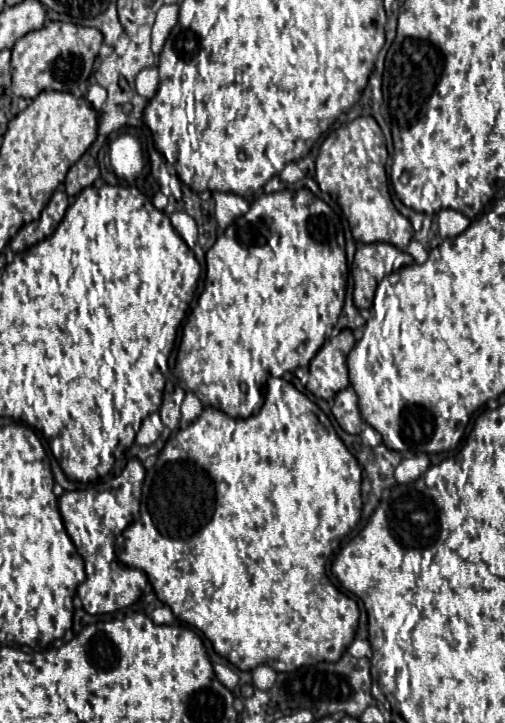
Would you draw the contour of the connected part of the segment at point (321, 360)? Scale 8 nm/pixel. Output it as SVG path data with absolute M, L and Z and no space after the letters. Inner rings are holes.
M342 330L336 338L324 342L320 352L309 364L309 380L306 388L316 396L330 400L340 390L348 388L348 368L346 356L354 348L352 330Z

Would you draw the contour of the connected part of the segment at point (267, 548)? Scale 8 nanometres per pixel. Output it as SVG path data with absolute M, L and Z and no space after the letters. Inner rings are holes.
M270 378L266 400L258 414L242 420L242 418L230 418L228 414L216 408L204 408L204 412L192 424L178 430L166 442L164 450L158 454L156 466L146 472L146 480L142 486L140 518L132 522L116 538L116 556L126 566L140 568L142 572L146 572L160 602L170 606L170 610L180 622L198 628L212 642L214 650L230 664L234 664L238 670L254 670L256 666L266 664L276 672L294 672L296 668L306 664L336 662L354 640L354 632L358 628L358 608L359 622L364 624L368 619L362 600L344 589L334 576L329 577L331 582L326 576L332 574L330 570L332 562L328 561L326 564L326 560L333 560L332 552L340 546L342 538L356 528L360 520L360 512L362 512L360 482L362 482L362 468L358 460L350 454L350 450L344 446L344 442L338 438L328 416L308 396L298 392L290 382L282 378Z

